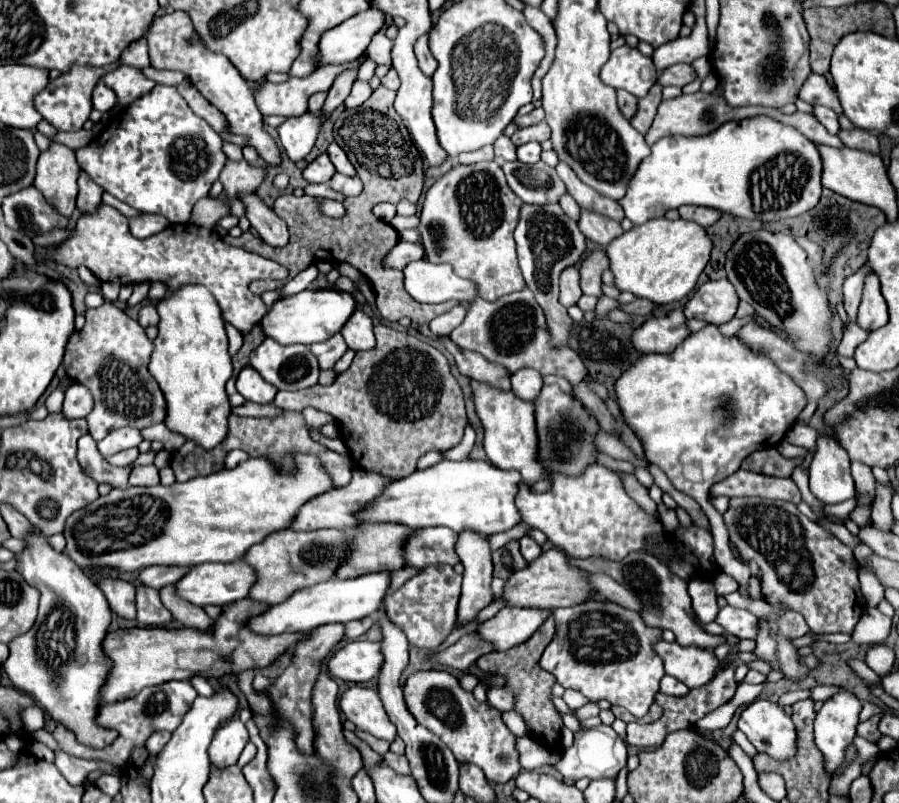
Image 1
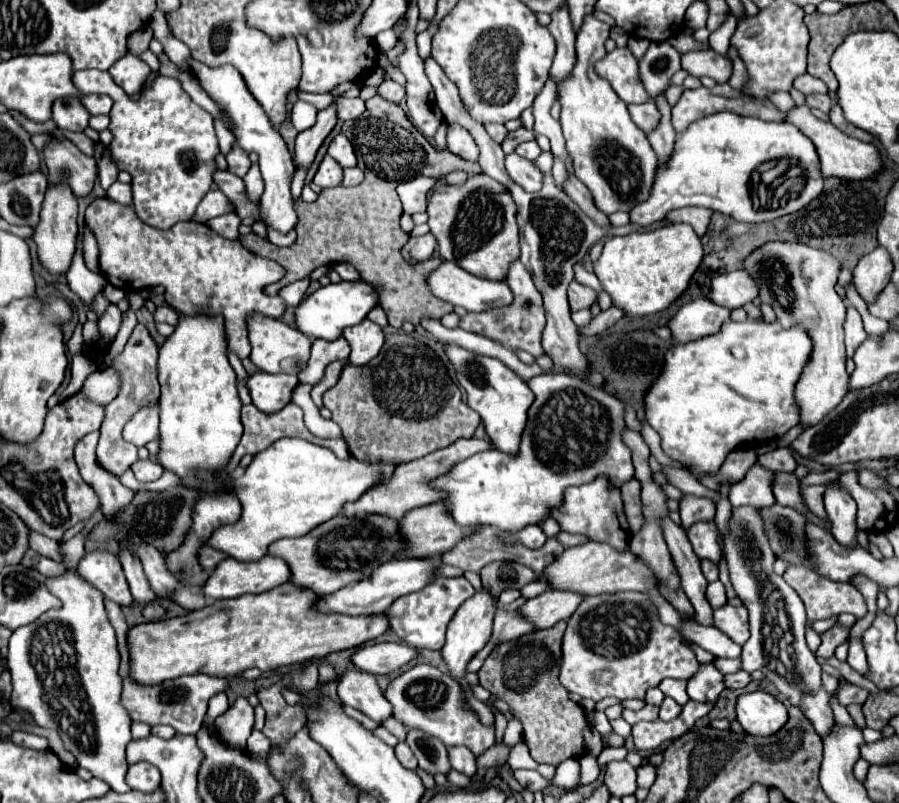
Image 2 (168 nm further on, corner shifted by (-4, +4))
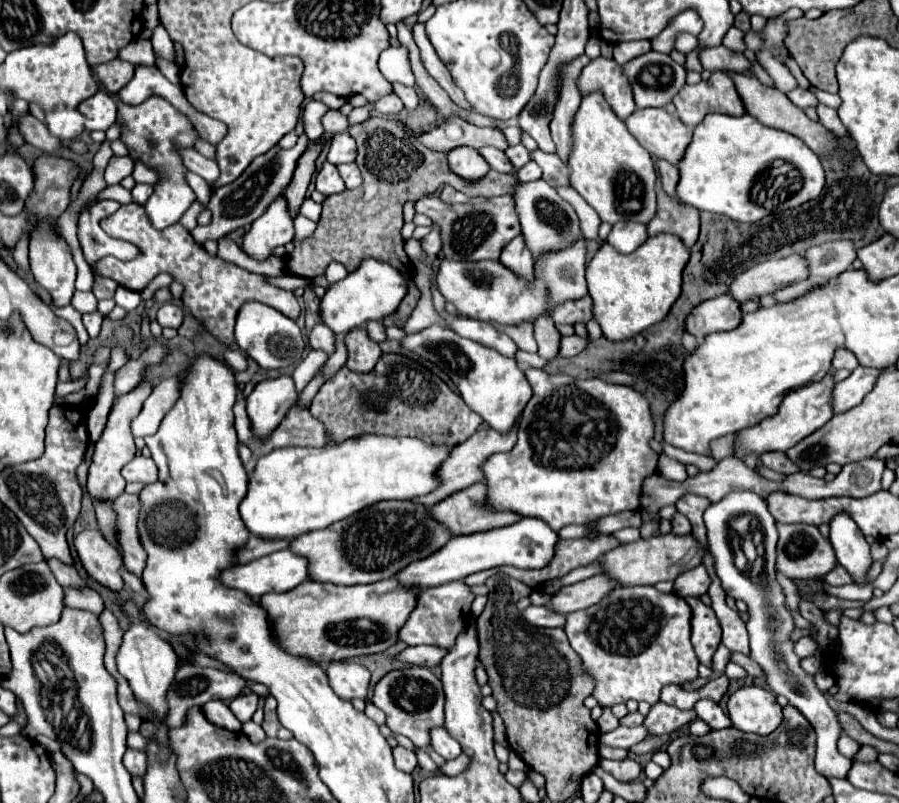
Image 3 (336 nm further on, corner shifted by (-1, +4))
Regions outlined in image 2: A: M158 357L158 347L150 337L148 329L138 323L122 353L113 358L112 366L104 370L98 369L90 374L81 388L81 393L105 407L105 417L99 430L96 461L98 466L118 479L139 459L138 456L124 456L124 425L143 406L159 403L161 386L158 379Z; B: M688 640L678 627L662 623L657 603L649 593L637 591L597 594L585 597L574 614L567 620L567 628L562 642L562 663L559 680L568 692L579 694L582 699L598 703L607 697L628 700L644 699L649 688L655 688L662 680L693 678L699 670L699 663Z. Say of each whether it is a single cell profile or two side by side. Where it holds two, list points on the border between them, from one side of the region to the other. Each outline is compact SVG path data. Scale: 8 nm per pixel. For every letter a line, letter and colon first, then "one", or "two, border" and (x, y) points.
A: two, border (111, 367), (119, 374), (120, 387), (118, 393), (104, 406)
B: one

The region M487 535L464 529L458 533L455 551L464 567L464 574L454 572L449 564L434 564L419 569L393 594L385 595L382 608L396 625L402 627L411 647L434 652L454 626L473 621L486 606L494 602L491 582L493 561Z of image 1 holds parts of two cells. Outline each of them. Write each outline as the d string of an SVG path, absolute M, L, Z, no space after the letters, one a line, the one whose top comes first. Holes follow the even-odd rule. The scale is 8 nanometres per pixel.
M464 529L458 533L458 541L455 551L459 557L459 562L464 567L461 595L458 604L457 623L460 625L470 623L486 606L494 602L495 596L492 594L491 582L493 577L493 561L491 549L488 544L487 535Z
M449 564L422 567L393 594L385 595L382 608L392 622L402 627L411 647L434 652L458 624L458 604L463 577L454 571Z

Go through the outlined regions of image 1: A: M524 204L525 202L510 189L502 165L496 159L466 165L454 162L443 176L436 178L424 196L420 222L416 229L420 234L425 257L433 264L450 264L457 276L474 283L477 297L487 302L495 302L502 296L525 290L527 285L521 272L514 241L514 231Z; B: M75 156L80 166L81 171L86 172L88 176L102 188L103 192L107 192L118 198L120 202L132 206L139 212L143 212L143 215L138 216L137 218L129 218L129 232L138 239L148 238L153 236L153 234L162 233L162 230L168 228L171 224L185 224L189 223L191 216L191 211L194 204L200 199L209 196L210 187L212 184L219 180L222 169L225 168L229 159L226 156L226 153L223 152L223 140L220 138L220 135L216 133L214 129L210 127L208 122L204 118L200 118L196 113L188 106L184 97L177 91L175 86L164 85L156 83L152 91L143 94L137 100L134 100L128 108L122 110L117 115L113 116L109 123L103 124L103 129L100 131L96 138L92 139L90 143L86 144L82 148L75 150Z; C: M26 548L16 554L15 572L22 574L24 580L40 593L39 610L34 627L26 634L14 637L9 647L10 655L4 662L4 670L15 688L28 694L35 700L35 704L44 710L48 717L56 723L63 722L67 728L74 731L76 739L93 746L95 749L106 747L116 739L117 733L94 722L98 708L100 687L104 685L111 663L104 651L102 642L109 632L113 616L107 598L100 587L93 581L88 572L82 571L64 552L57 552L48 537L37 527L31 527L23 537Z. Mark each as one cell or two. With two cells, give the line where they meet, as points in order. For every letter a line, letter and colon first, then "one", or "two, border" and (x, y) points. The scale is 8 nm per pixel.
A: one
B: two, border (144, 213), (160, 214), (171, 223)
C: one

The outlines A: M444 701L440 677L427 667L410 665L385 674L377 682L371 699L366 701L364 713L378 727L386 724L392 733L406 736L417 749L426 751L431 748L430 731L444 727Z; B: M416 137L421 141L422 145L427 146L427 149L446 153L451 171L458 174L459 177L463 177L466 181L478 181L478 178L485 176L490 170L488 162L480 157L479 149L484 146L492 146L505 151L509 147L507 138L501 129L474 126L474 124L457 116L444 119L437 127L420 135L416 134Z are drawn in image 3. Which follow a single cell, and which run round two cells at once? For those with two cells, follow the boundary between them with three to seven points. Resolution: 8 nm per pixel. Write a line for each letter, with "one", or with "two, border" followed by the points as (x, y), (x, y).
A: two, border (368, 700), (384, 714), (386, 723)
B: two, border (477, 150), (470, 145), (460, 145), (445, 152)

